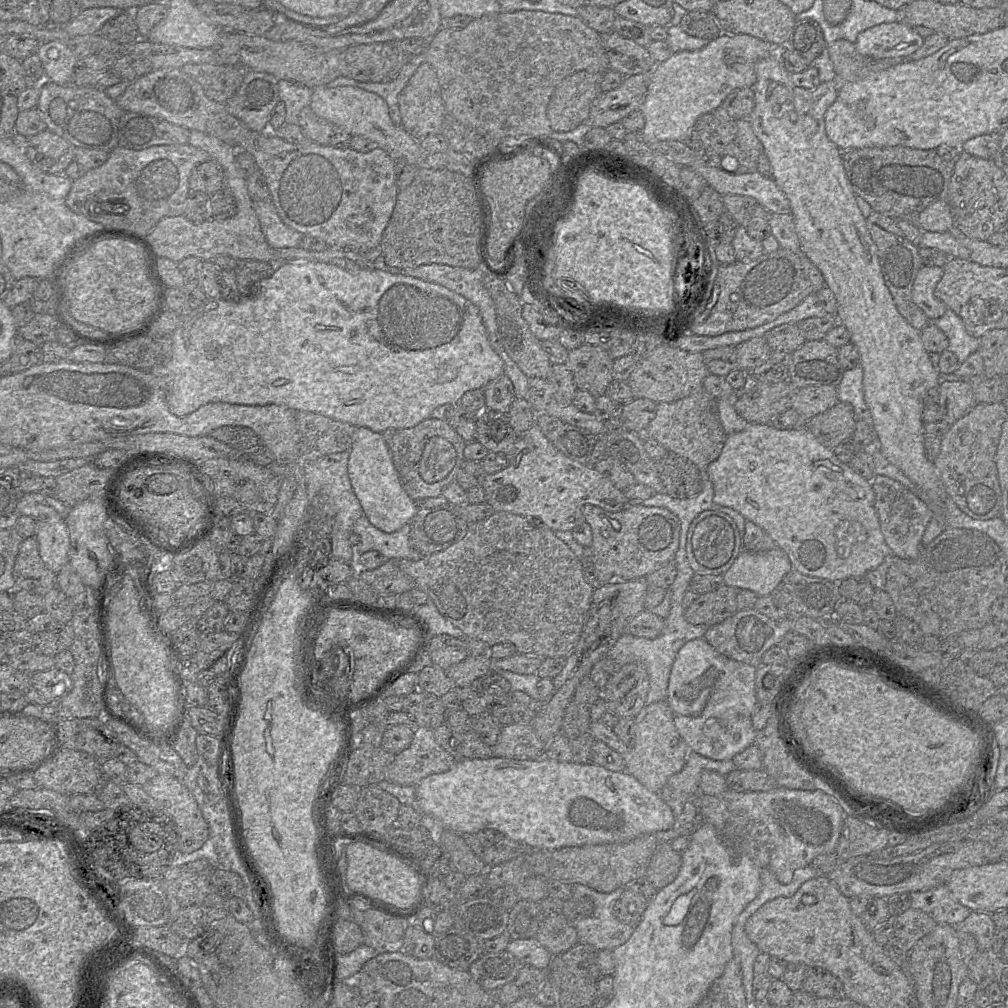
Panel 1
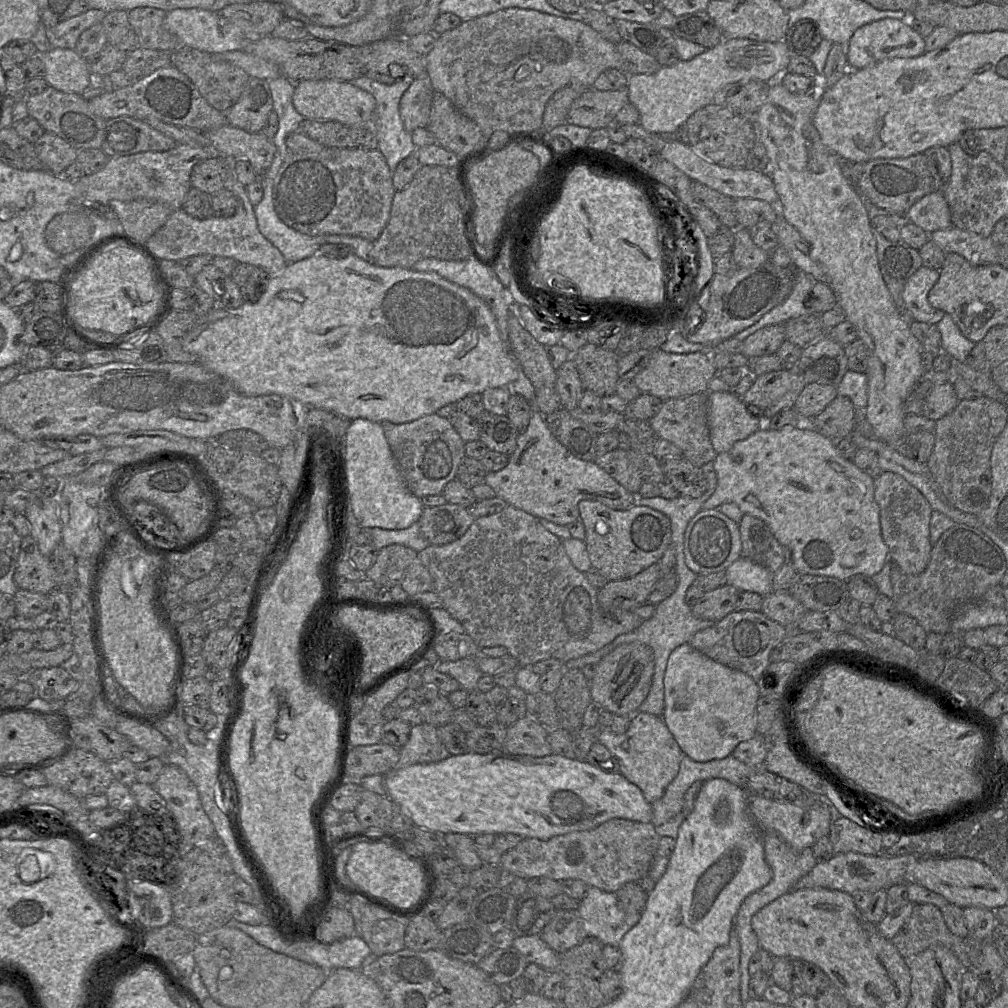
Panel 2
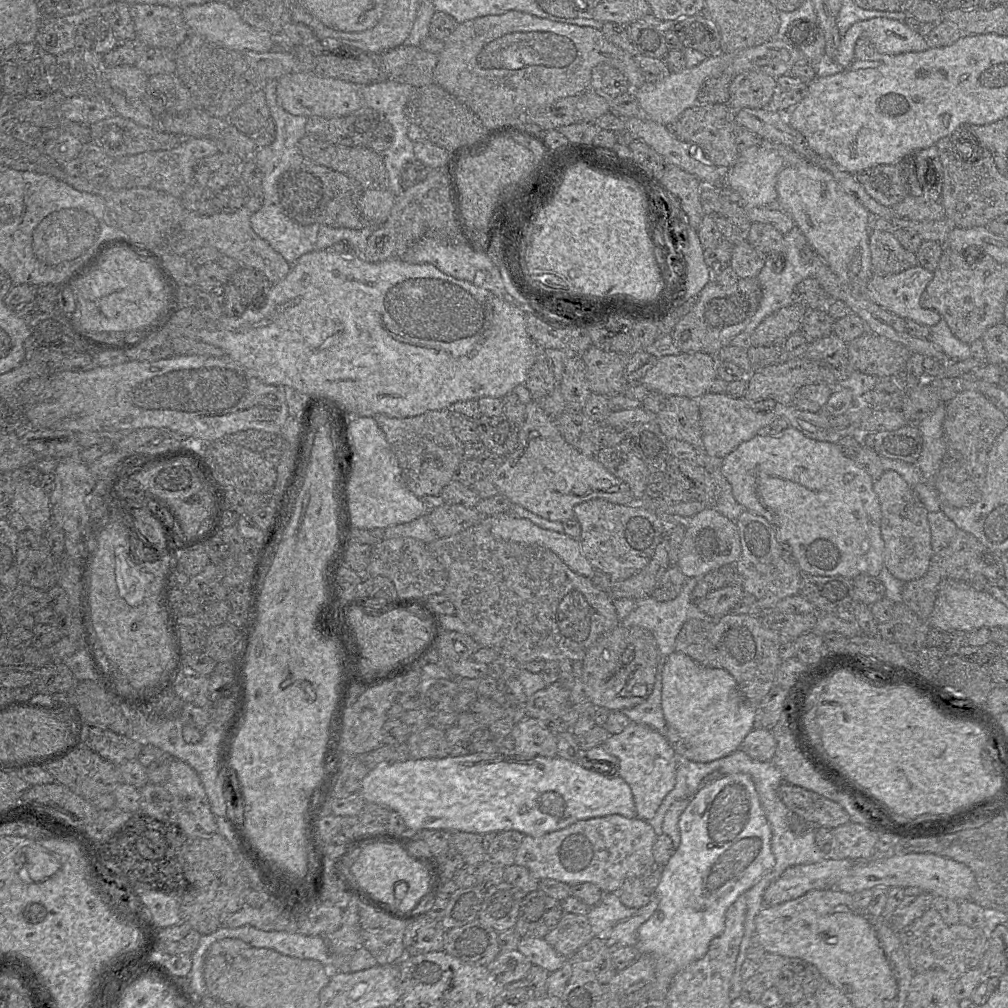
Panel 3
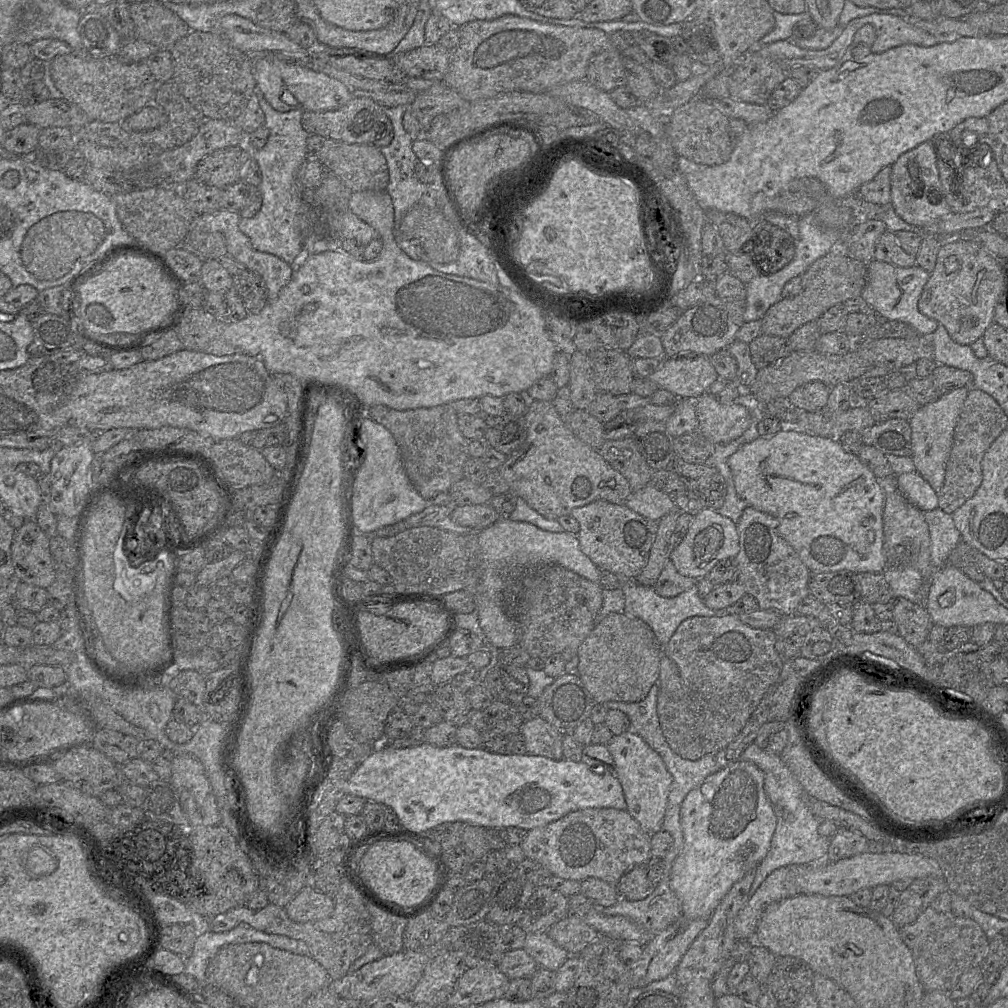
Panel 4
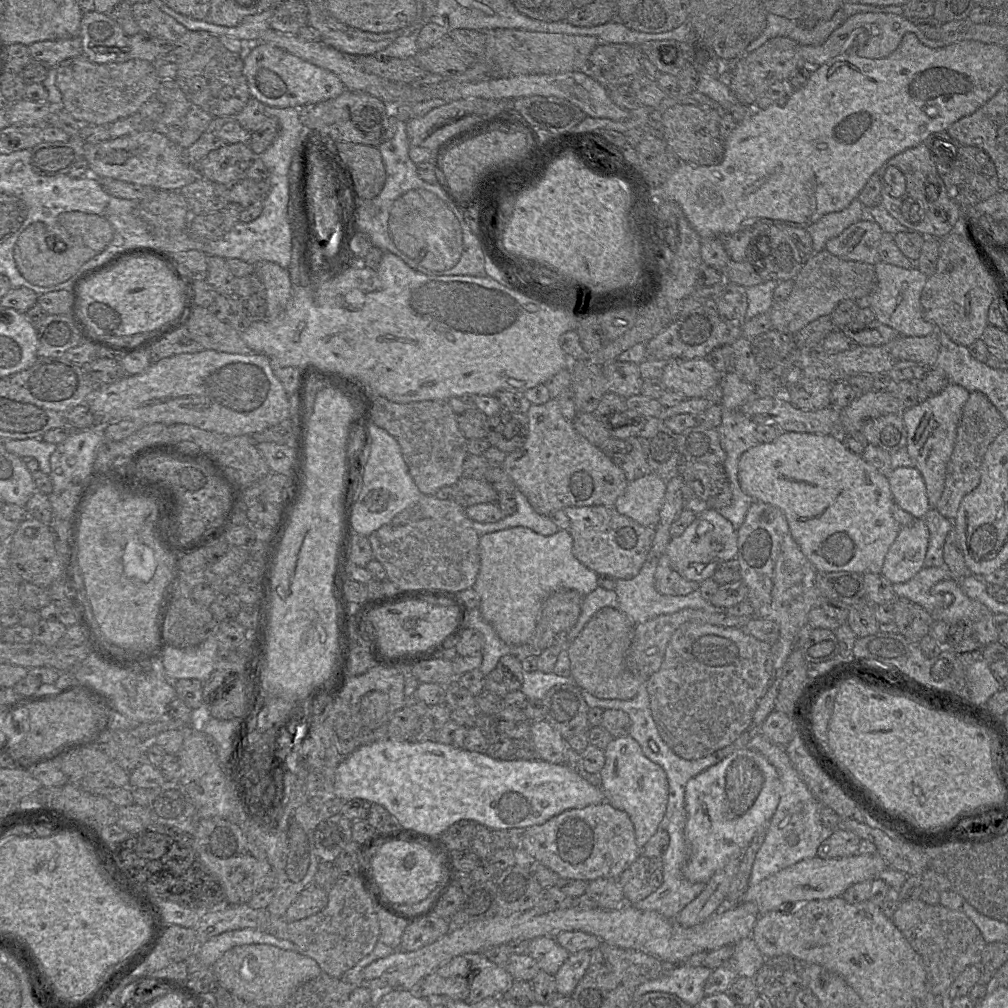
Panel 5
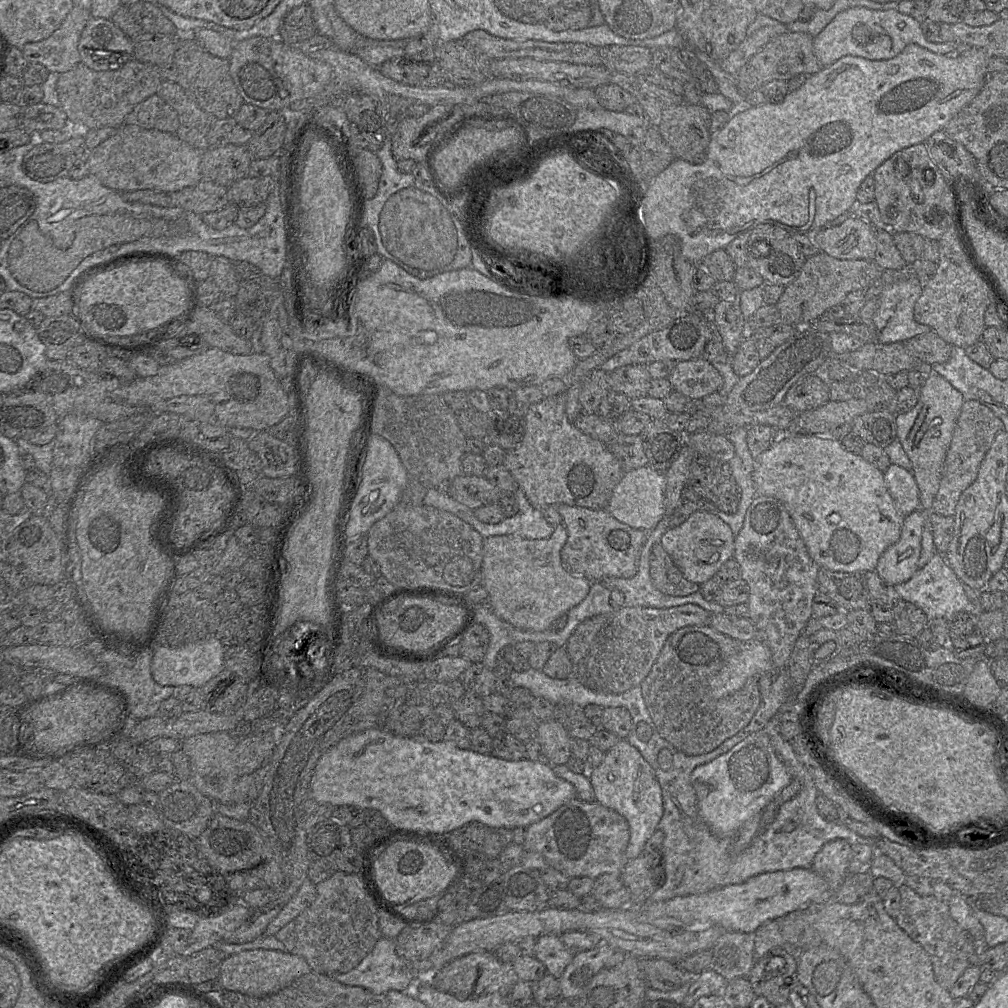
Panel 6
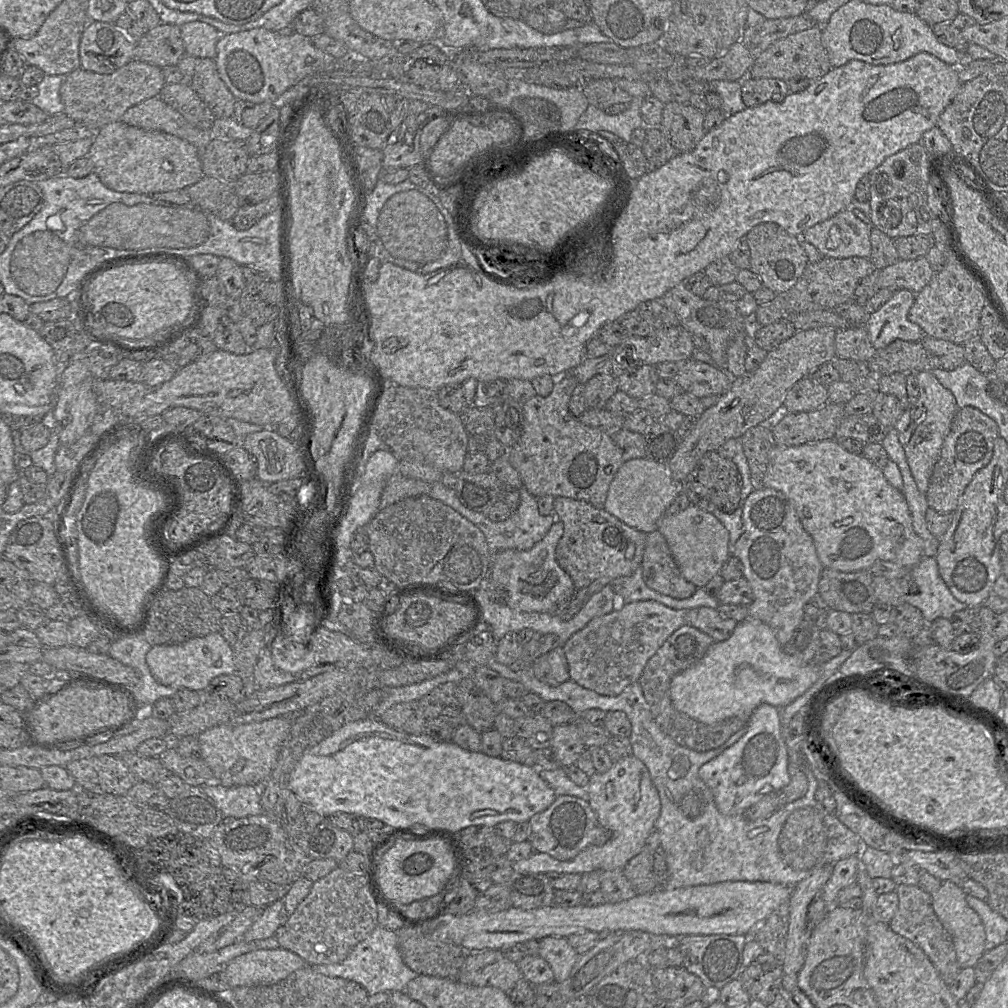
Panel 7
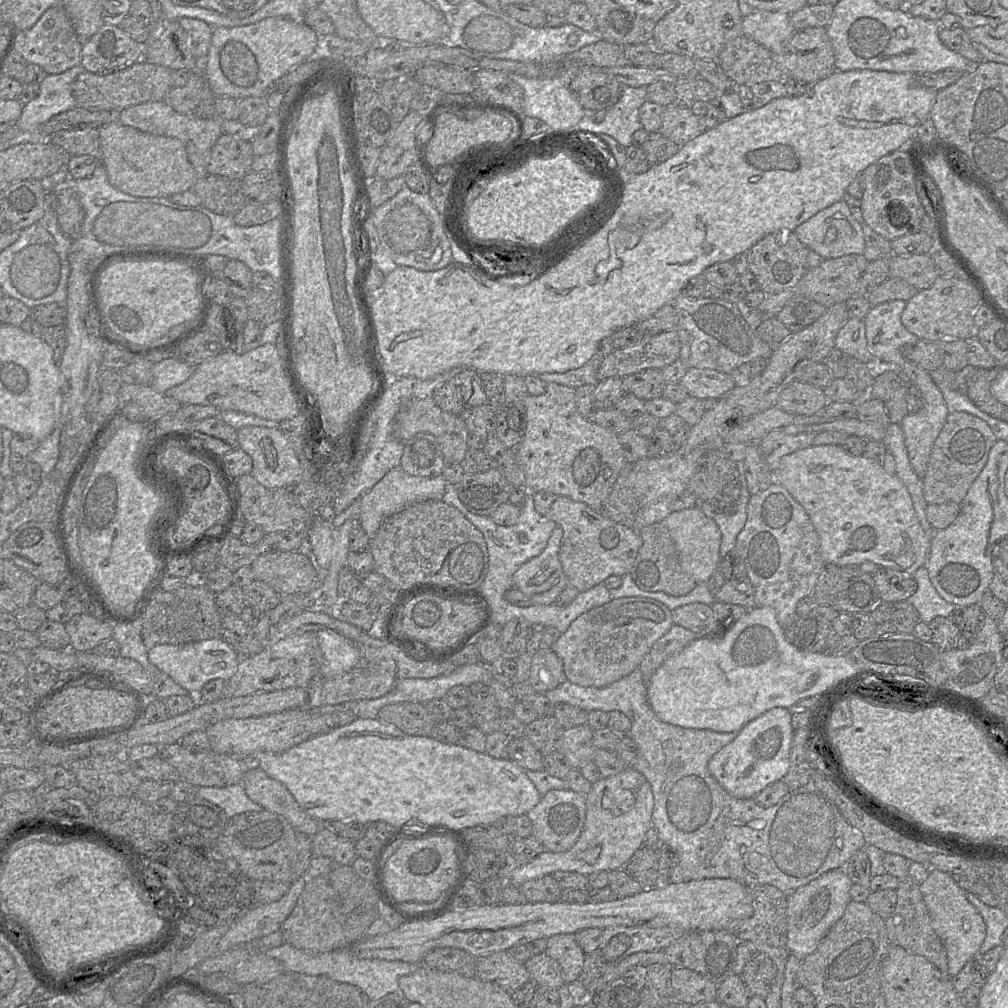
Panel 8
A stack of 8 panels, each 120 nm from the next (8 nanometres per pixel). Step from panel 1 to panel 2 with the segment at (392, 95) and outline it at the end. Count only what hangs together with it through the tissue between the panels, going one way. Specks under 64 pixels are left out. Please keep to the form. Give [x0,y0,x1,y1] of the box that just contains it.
[349,73,416,172]

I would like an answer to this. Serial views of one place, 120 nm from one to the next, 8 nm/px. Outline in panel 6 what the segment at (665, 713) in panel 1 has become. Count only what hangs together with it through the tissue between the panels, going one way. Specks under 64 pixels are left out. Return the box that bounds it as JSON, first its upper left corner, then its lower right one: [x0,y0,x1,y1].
[588,739,664,862]

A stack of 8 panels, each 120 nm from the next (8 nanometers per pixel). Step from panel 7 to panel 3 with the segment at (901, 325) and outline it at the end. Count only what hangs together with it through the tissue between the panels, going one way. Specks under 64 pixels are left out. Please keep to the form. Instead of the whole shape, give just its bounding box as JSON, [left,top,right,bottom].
[866,264,942,327]

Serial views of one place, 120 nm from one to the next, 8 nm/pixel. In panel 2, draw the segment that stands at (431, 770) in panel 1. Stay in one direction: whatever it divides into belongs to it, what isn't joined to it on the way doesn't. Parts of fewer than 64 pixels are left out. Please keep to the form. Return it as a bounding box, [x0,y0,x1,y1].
[396,722,449,769]

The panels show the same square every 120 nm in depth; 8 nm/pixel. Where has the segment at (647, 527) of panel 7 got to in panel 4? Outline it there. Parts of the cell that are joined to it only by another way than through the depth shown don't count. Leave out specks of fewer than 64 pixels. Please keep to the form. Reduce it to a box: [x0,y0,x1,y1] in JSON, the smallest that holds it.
[625,484,679,522]

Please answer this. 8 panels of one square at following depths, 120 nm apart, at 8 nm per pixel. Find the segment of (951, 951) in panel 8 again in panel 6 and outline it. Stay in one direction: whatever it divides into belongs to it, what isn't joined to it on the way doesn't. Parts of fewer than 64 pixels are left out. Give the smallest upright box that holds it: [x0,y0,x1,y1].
[947,893,989,964]

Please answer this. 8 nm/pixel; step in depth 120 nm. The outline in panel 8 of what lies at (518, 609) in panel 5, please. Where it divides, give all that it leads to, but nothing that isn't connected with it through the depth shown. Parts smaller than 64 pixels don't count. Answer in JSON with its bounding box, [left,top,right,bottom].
[513,527,566,604]

